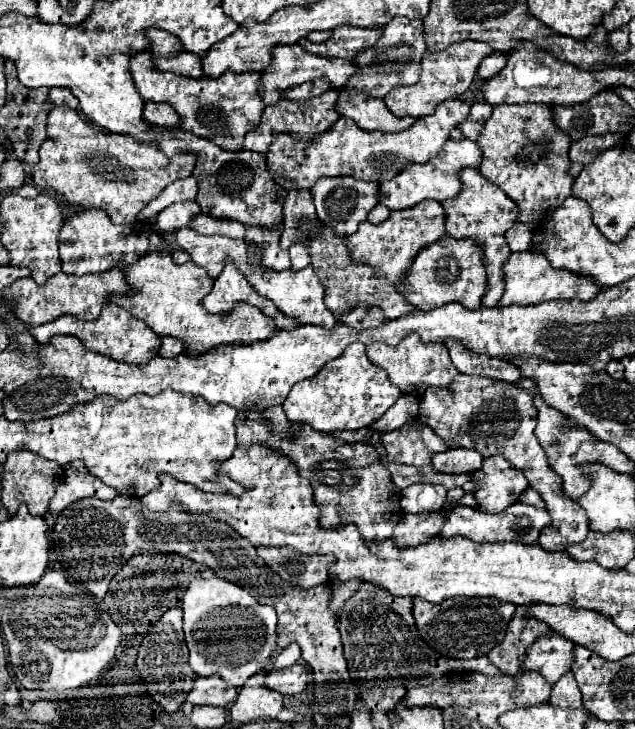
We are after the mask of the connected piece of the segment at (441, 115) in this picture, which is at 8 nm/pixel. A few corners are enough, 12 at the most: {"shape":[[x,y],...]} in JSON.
{"shape":[[446,99],[400,133],[340,117],[312,143],[278,135],[284,189],[338,175],[382,183],[440,155],[468,103]]}

